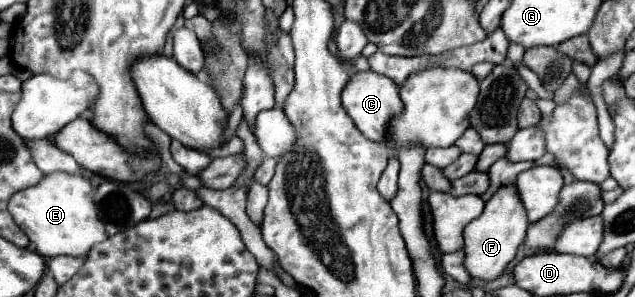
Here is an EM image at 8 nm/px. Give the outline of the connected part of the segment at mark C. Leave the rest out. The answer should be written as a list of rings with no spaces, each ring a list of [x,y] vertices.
[[[366,71],[366,73],[356,73],[350,77],[348,85],[342,91],[342,105],[346,109],[346,113],[352,117],[354,125],[364,133],[364,137],[368,137],[370,141],[378,141],[388,145],[390,137],[390,121],[396,119],[396,115],[402,113],[402,101],[398,95],[398,89],[394,85],[392,79],[378,75],[374,71]]]

